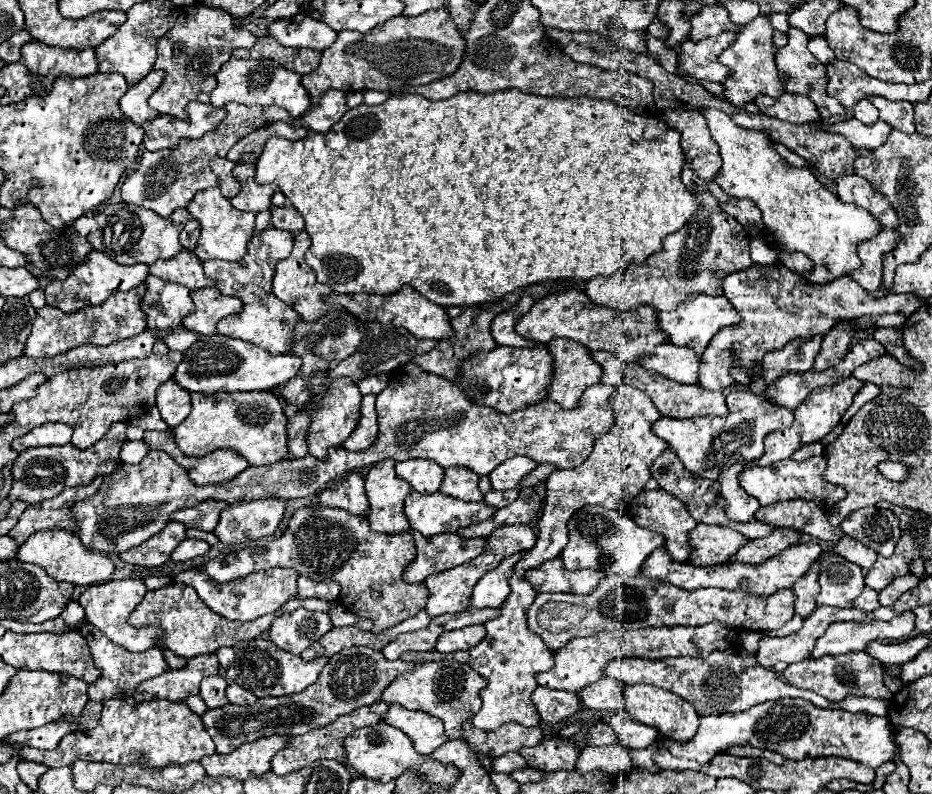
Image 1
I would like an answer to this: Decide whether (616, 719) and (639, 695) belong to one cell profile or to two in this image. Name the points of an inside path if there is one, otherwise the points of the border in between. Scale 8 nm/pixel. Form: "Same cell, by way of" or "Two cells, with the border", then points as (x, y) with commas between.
Two cells, with the border (625, 710), (626, 713), (628, 713), (628, 715), (631, 718), (634, 718), (637, 722), (641, 722), (641, 724), (656, 728), (660, 732), (661, 736)

